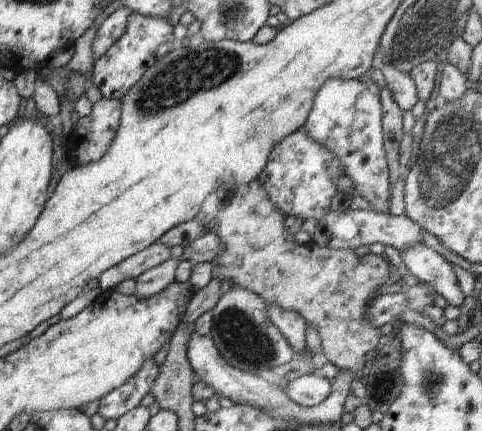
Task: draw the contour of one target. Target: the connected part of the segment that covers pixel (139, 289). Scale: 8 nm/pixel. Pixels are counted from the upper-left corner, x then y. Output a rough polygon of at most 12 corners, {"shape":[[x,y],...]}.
{"shape":[[169,259],[136,280],[134,296],[147,300],[176,280],[178,260]]}

